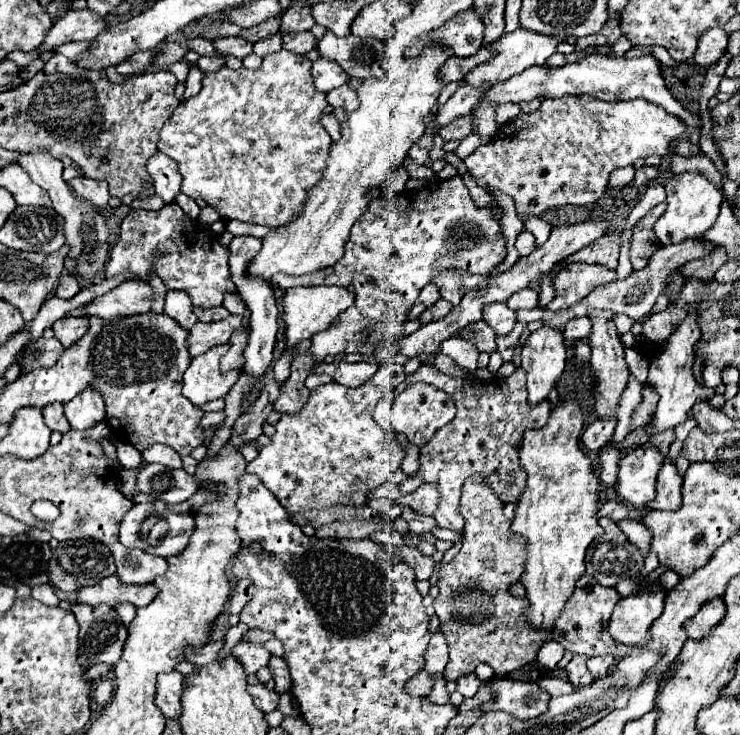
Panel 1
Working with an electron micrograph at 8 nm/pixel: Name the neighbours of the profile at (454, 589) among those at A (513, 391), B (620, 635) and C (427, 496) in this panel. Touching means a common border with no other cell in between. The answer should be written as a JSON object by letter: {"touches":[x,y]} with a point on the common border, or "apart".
{"A":{"touches":[460,497]},"B":"apart","C":"apart"}

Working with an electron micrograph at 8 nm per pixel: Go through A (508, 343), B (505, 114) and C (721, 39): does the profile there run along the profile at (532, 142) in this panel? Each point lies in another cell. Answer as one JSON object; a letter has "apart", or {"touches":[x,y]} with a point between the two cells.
{"A":"apart","B":{"touches":[510,120]},"C":"apart"}

